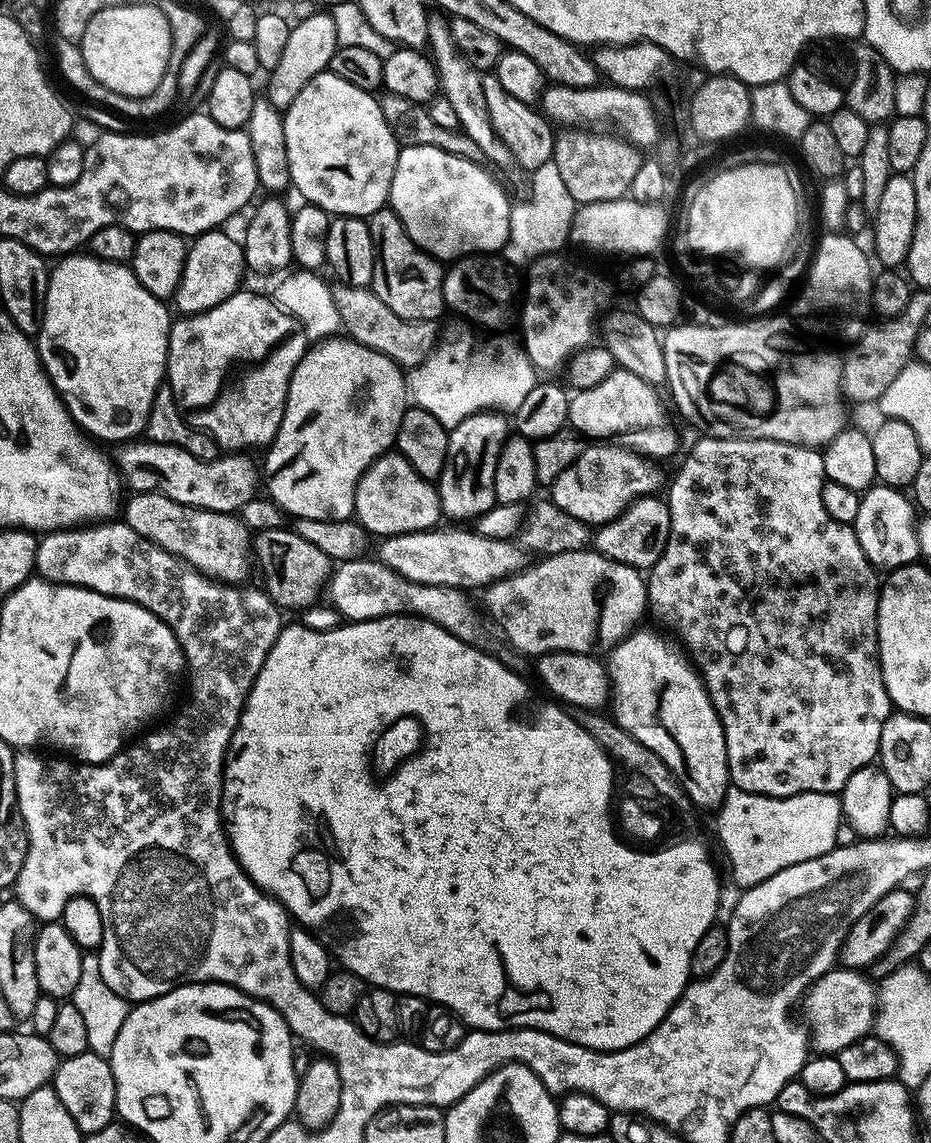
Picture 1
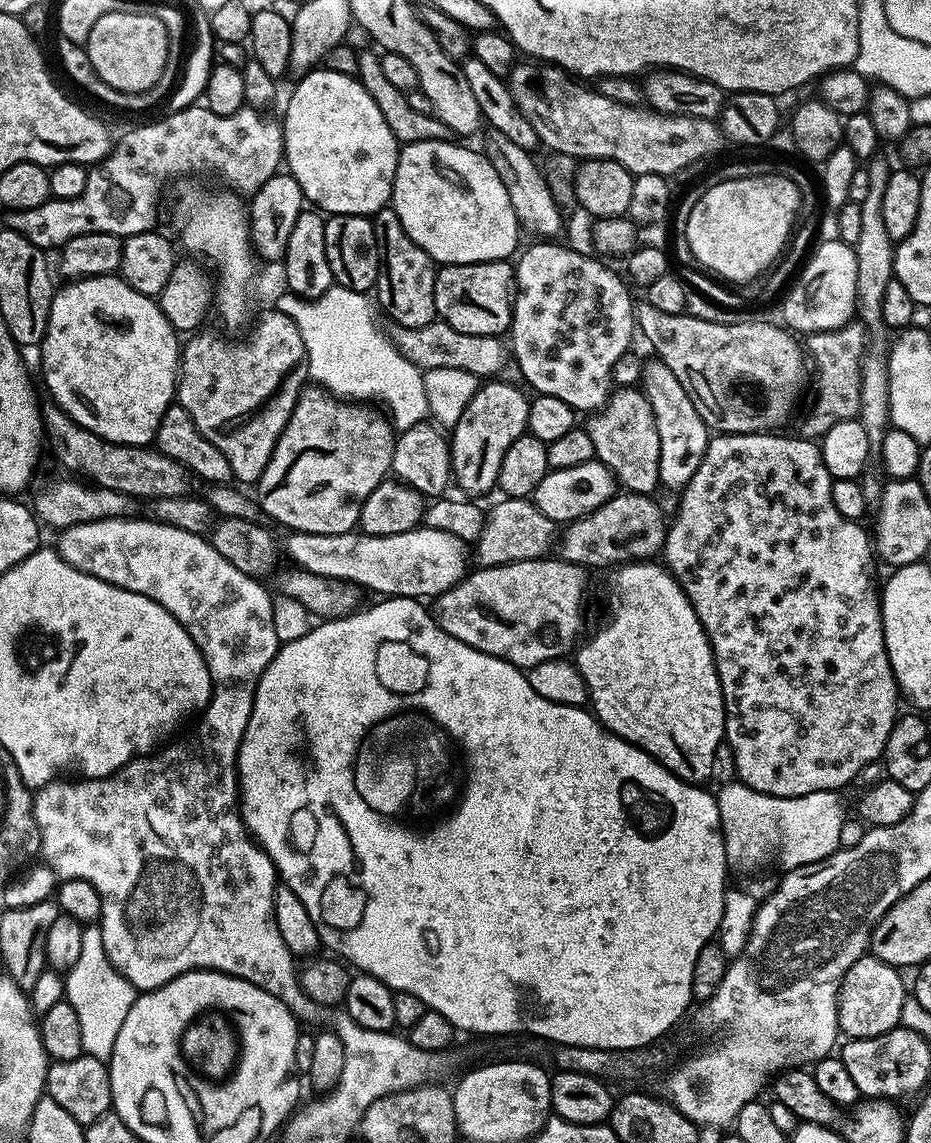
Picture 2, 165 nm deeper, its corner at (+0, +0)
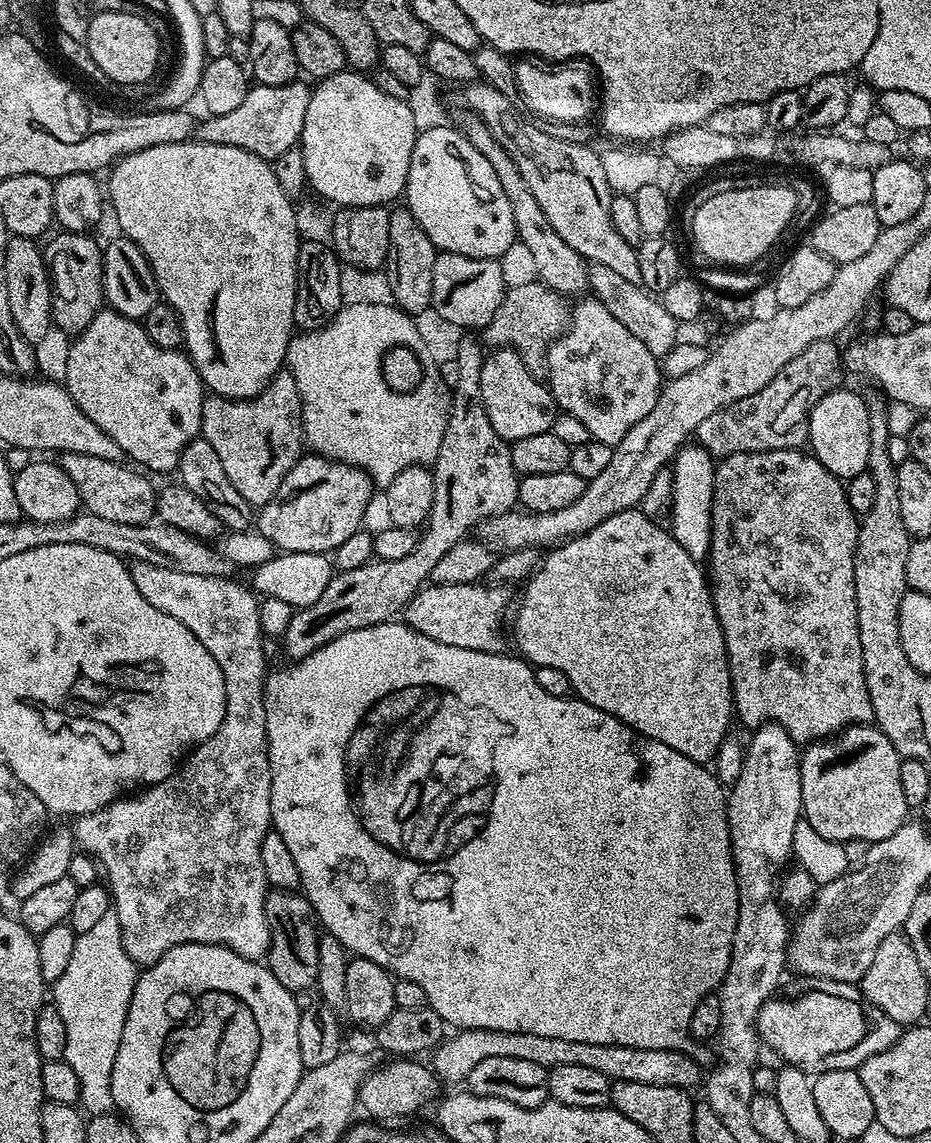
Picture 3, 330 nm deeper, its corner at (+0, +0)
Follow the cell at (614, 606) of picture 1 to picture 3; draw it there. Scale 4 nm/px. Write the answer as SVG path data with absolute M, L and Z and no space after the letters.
M484 582L462 585L429 583L412 595L403 610L402 620L409 628L418 630L418 634L426 634L446 646L462 646L479 652L504 652L506 632L500 627L503 624L505 627L510 612L507 591L507 587Z

